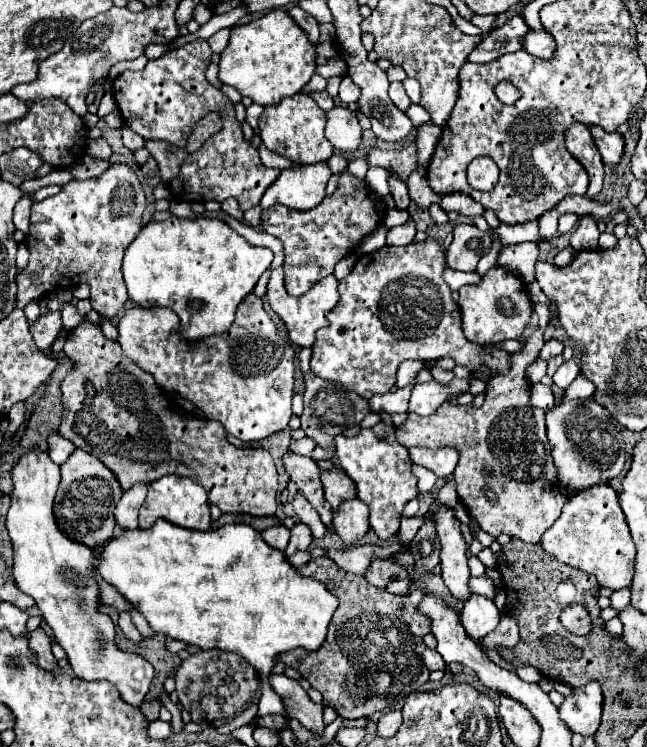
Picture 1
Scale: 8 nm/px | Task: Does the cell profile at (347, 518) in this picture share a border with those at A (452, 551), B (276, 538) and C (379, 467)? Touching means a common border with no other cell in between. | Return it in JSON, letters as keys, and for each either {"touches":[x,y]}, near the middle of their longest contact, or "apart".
{"A":"apart","B":"apart","C":{"touches":[368,508]}}

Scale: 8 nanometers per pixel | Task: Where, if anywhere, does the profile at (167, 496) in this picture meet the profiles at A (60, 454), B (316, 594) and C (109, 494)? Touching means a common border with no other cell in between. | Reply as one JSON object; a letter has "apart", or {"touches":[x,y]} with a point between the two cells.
{"A":"apart","B":{"touches":[174,524]},"C":"apart"}

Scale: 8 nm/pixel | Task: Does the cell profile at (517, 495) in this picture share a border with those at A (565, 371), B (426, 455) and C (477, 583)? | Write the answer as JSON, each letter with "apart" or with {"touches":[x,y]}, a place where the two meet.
{"A":"apart","B":{"touches":[441,447]},"C":"apart"}

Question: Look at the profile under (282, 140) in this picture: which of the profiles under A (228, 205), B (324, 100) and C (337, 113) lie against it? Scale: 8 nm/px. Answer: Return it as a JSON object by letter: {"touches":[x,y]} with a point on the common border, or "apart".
{"A":"apart","B":{"touches":[316,103]},"C":{"touches":[326,136]}}

